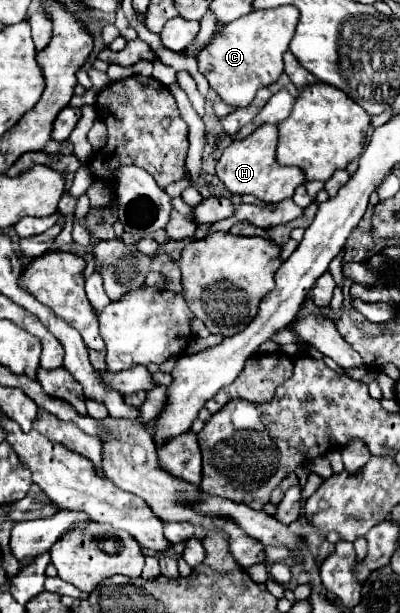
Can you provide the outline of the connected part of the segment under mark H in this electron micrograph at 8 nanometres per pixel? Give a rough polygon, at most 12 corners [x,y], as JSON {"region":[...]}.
{"region":[[277,126],[235,140],[217,162],[231,194],[265,202],[305,184],[297,166],[275,158]]}

